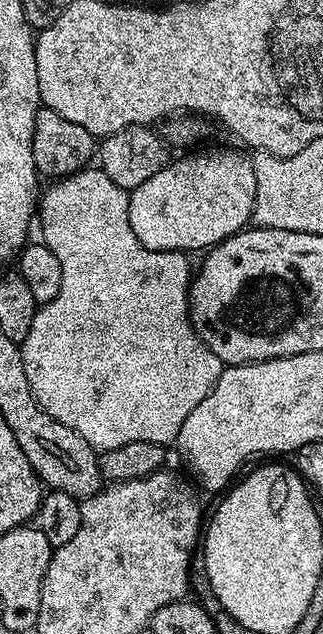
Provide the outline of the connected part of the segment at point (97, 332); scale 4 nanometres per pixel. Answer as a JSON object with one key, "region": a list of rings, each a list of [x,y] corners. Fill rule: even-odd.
{"region":[[[89,166],[80,172],[67,178],[55,181],[52,189],[45,191],[38,201],[38,228],[44,231],[43,244],[62,262],[62,286],[58,290],[58,298],[54,302],[46,302],[37,307],[34,314],[34,322],[30,326],[30,334],[26,334],[24,343],[20,349],[20,357],[26,370],[26,382],[34,397],[46,414],[62,426],[70,426],[74,434],[82,434],[86,442],[90,442],[93,450],[101,453],[114,450],[118,446],[126,446],[126,442],[154,442],[165,446],[175,441],[178,430],[182,430],[182,422],[190,418],[190,410],[206,398],[206,394],[212,392],[212,387],[218,382],[218,378],[224,373],[225,365],[198,338],[198,334],[192,328],[188,320],[188,285],[194,275],[194,264],[187,260],[185,253],[180,250],[161,250],[147,248],[138,242],[134,230],[130,226],[130,214],[128,213],[129,193],[122,186],[110,182],[106,174],[99,167]]]}

